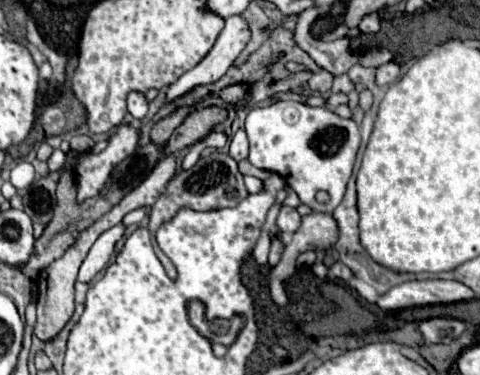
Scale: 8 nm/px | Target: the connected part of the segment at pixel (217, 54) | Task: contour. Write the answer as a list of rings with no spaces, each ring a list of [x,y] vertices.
[[[240,16],[226,18],[226,26],[222,28],[216,44],[206,54],[206,58],[166,88],[166,102],[174,102],[176,98],[192,92],[200,84],[214,84],[216,80],[220,80],[248,40],[250,30],[246,22]]]

